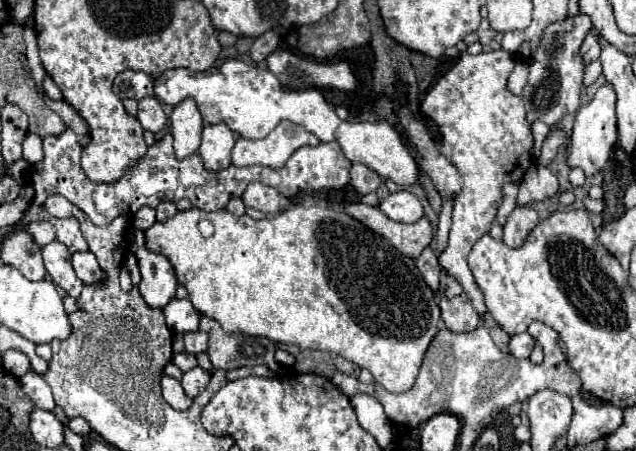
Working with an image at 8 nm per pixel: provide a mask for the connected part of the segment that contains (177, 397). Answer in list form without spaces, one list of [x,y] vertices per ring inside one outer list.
[[[171,376],[161,378],[161,392],[163,392],[165,402],[175,410],[187,410],[191,406],[191,400],[185,396],[181,384]]]

